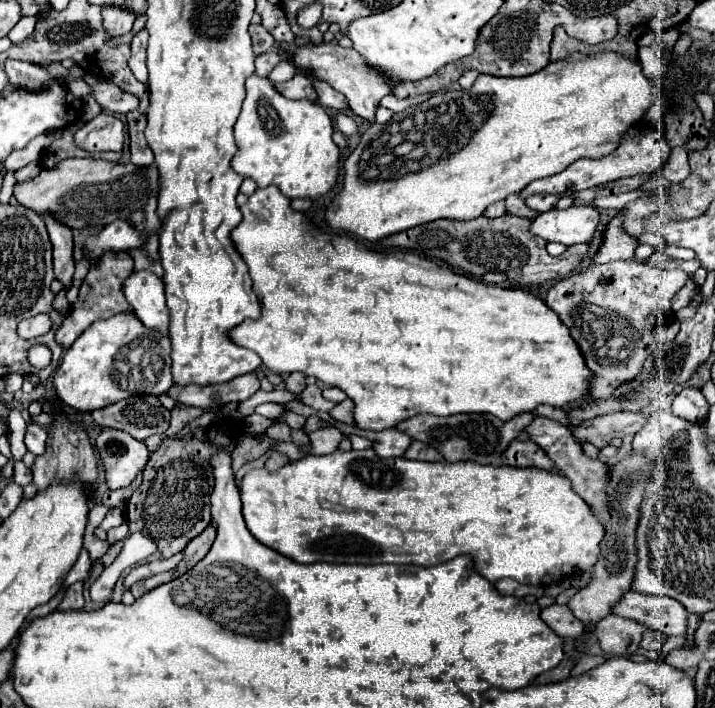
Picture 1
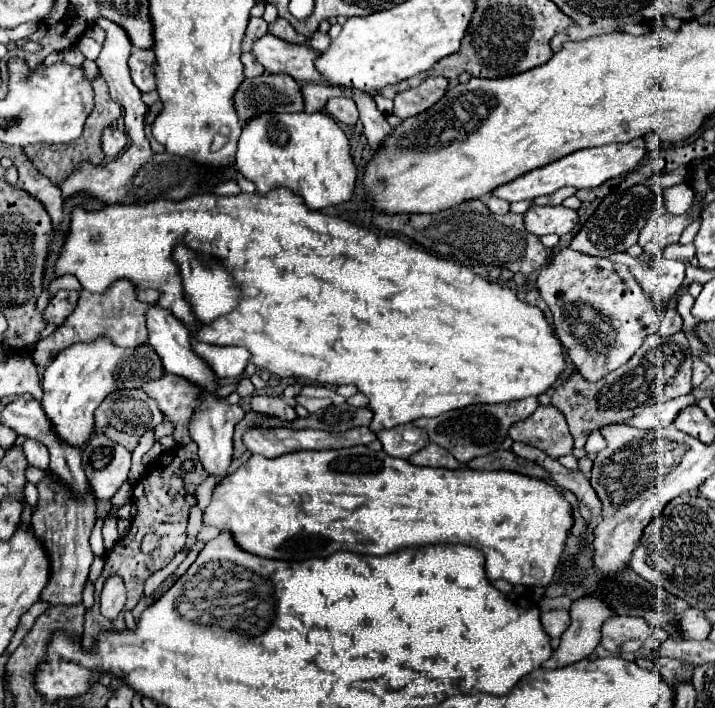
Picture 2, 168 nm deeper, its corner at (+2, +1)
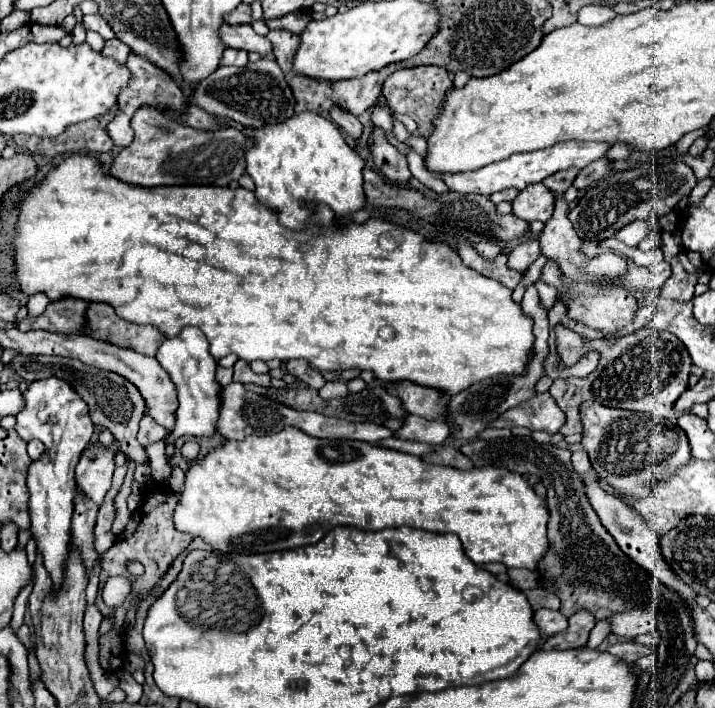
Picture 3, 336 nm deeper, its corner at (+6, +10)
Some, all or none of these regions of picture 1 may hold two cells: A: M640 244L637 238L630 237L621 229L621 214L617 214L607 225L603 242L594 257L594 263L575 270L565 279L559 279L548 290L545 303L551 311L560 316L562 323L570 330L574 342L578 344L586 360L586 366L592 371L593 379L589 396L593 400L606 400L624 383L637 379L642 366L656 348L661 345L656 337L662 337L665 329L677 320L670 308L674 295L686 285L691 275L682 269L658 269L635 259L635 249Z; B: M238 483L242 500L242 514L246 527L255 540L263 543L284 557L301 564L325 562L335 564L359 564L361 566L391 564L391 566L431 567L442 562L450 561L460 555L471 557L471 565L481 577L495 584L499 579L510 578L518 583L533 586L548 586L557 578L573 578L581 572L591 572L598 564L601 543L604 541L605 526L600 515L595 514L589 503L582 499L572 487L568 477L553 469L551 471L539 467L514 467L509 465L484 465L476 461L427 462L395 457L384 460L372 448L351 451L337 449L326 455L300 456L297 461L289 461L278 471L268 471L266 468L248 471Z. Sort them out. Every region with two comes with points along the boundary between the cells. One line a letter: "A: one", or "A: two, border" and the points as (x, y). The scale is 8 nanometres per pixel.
A: two, border (634, 258), (614, 260), (594, 263)
B: one

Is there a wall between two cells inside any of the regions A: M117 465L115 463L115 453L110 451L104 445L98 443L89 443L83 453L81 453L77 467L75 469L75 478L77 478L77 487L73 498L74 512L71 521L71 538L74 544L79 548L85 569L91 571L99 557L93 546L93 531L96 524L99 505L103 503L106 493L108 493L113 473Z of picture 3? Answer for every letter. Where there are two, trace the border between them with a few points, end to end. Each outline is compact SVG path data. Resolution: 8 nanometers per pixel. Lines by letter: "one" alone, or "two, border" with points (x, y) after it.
A: two, border (77, 487), (88, 497), (98, 505)

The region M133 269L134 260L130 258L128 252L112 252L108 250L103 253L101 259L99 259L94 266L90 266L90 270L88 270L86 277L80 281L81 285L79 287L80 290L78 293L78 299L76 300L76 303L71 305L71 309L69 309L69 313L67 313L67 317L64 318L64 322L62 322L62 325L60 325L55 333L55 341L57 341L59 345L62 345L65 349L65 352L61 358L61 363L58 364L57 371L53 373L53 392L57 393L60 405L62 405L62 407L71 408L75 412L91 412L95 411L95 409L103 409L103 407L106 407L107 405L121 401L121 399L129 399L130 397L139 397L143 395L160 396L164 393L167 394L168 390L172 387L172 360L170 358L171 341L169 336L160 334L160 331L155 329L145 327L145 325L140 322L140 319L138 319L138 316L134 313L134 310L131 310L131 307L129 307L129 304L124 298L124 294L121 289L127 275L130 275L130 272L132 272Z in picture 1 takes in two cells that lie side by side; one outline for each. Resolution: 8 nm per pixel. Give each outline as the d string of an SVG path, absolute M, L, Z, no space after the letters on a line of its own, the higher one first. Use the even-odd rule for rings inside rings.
M105 251L101 259L94 266L90 266L86 277L80 281L78 299L76 303L71 305L64 322L56 330L55 341L66 350L94 322L109 319L123 311L130 311L131 307L129 307L128 302L124 298L121 287L127 275L130 275L133 269L134 260L130 258L128 252Z
M134 310L123 311L109 319L94 322L82 332L82 335L72 343L70 348L65 350L57 371L53 373L53 392L57 393L62 407L71 408L75 412L103 409L107 405L130 397L167 394L173 384L170 355L171 341L169 336L145 327Z

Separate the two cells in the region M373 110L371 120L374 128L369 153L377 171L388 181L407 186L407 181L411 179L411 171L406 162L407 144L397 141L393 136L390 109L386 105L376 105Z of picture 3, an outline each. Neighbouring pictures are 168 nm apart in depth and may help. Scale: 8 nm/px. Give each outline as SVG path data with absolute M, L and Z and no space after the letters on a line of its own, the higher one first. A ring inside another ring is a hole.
M376 105L373 110L371 117L373 125L384 129L388 141L392 142L392 144L406 156L407 144L397 141L393 136L393 117L390 114L390 109L386 107L386 105Z
M374 126L371 133L369 153L377 171L388 181L407 186L407 181L411 179L411 171L406 156L388 141L384 129Z

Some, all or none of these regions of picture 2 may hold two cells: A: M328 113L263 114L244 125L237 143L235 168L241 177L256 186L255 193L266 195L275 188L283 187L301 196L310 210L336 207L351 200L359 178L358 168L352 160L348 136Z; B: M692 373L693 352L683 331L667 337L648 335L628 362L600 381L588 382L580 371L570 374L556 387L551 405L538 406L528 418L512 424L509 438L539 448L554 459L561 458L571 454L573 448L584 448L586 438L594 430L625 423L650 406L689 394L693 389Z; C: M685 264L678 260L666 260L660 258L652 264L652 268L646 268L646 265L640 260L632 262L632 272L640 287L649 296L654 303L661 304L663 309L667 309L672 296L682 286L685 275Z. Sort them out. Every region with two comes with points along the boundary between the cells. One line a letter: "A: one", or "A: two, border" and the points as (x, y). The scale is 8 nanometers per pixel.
A: one
B: two, border (551, 405), (565, 418), (568, 431), (573, 438), (573, 447)
C: one

